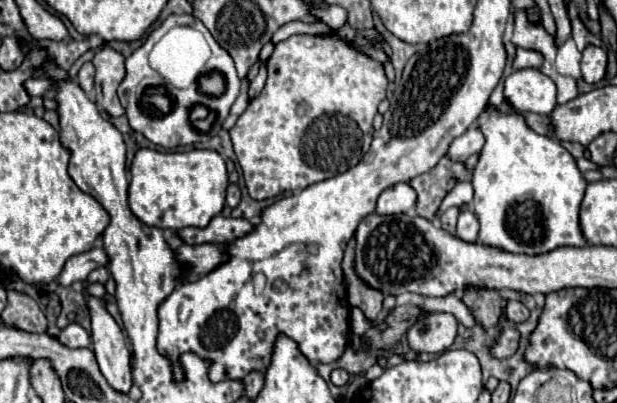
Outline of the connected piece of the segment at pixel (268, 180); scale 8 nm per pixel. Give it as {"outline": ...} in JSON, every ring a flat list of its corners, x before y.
{"outline":[[299,34,275,44,275,50,267,60,267,70,269,76,265,88,249,102,247,110,229,130,249,196,253,200,303,190,315,182,331,178,331,174,335,176,353,168,361,156,369,152,373,142,373,118,387,88,387,76,379,62,359,54,339,36]]}

